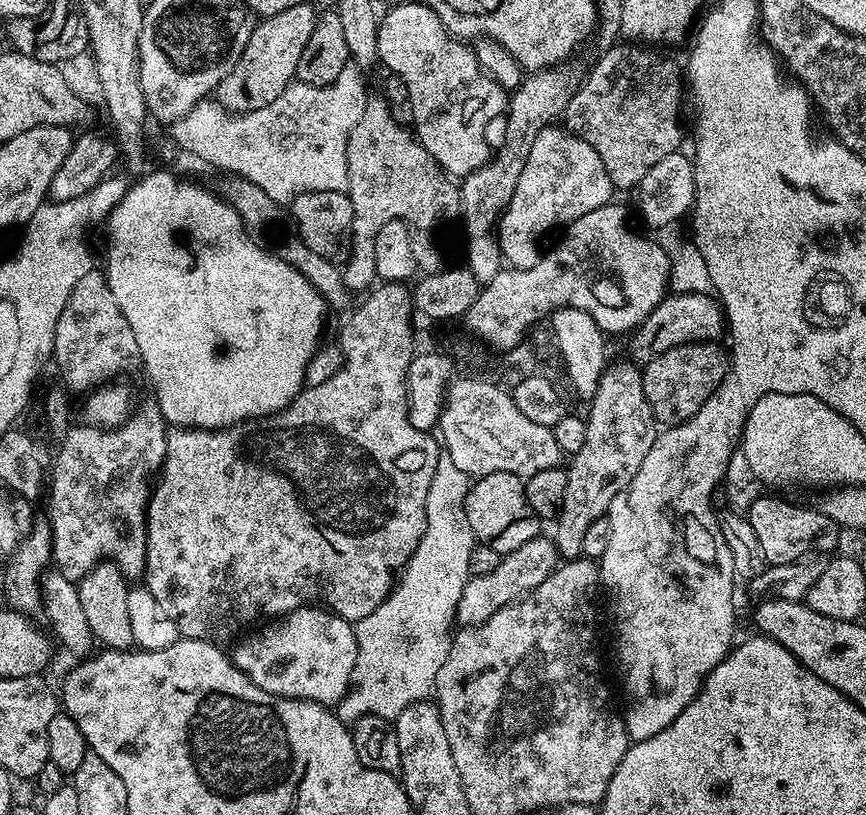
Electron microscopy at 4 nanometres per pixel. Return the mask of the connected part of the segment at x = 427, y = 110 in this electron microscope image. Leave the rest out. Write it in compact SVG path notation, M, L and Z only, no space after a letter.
M399 2L398 4L389 7L383 15L379 17L379 24L377 26L377 54L379 56L379 63L381 65L385 64L398 79L404 83L403 91L407 95L407 107L412 107L412 120L416 123L416 128L414 127L414 135L417 140L420 141L421 146L428 151L432 156L433 160L440 165L441 169L449 177L452 178L463 178L468 176L474 170L478 170L482 167L484 163L488 160L490 155L490 144L488 148L488 127L492 123L499 121L501 117L505 115L506 112L506 92L505 89L498 86L498 82L494 82L494 78L490 78L482 70L482 66L478 62L475 51L465 41L456 39L448 32L446 26L438 18L438 14L434 10L423 2L417 2L417 4L405 4L405 2Z

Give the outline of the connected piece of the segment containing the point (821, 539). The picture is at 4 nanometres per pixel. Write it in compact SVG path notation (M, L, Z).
M760 496L746 510L746 517L751 529L754 530L755 537L758 538L759 545L762 546L762 554L769 565L780 563L794 563L811 557L813 554L832 554L837 551L836 543L840 540L842 529L840 525L834 523L826 514L820 512L819 507L803 508L800 504L791 504L788 500L779 500L776 496Z

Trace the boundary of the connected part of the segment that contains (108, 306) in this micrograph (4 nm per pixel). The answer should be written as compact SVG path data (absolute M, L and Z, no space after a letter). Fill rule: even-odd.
M86 270L82 278L78 278L58 318L52 350L56 368L64 379L63 387L69 393L88 394L101 385L123 377L123 372L132 372L135 368L137 371L141 367L134 330L130 330L130 322L126 322L122 310L118 310L103 271Z

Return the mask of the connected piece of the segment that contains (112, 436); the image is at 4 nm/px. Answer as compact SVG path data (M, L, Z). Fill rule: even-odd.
M148 402L135 409L128 419L115 428L81 426L69 427L56 452L56 465L50 468L50 491L47 519L52 526L52 558L55 571L73 582L79 582L95 564L112 561L125 578L143 577L146 562L146 513L150 485L159 473L166 456L169 429L164 415L155 402ZM112 460L120 468L128 468L117 480L112 480ZM120 520L128 520L128 533L120 529Z

